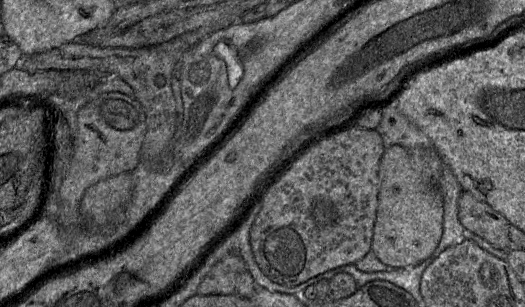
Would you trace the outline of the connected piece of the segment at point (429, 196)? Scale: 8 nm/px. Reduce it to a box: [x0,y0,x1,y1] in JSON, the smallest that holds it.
[371,146,443,269]

